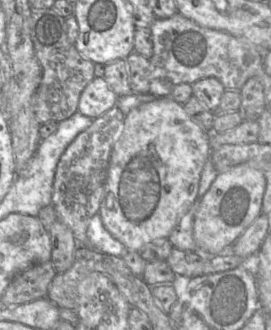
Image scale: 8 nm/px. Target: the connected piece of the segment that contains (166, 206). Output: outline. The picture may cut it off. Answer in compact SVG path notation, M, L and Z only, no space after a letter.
M169 97L158 98L132 109L124 120L109 161L107 177L98 214L104 227L127 251L140 251L158 238L168 238L180 218L195 201L201 173L211 157L210 133L195 123L182 104Z

